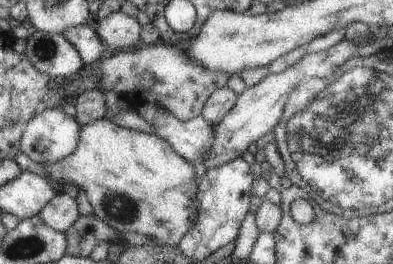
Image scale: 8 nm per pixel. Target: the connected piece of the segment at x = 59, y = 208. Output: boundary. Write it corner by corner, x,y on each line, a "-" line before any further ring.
60,192
48,201
38,215
48,228
65,233
81,214
76,198
71,198
68,194

